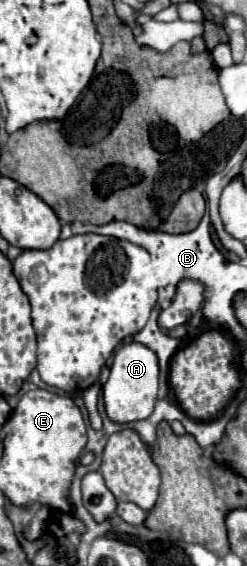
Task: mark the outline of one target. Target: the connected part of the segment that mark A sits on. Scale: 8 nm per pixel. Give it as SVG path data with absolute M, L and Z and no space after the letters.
M129 341L121 345L115 353L111 375L103 385L105 409L109 419L117 423L129 423L129 421L139 421L149 417L157 401L157 381L159 381L159 363L155 351L151 351L149 347L137 341Z

